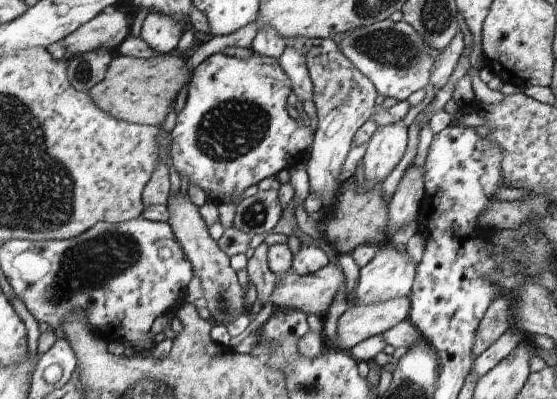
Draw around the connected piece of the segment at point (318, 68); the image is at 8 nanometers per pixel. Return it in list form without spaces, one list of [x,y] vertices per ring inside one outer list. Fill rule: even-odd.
[[[293,39],[289,46],[301,51],[304,54],[306,65],[312,80],[313,94],[312,101],[316,106],[318,114],[318,125],[314,141],[311,144],[311,152],[306,155],[308,181],[311,185],[311,192],[317,192],[322,196],[322,206],[330,207],[336,201],[336,194],[339,193],[340,184],[336,184],[335,178],[339,176],[341,165],[351,150],[351,141],[359,127],[367,122],[373,114],[373,107],[376,107],[376,98],[379,92],[376,85],[364,75],[341,51],[339,45],[333,39]]]

